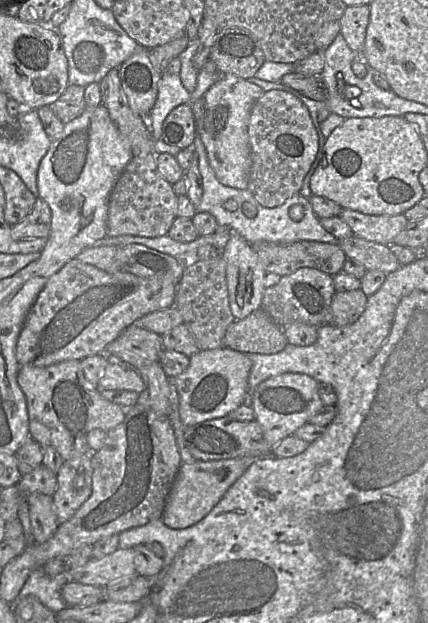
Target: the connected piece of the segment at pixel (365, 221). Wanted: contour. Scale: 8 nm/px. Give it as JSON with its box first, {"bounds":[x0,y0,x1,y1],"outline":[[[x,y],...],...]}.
{"bounds":[339,209,408,246],"outline":[[[342,209],[339,217],[353,231],[353,235],[367,241],[390,246],[394,238],[408,224],[403,214],[368,215],[351,209]]]}

